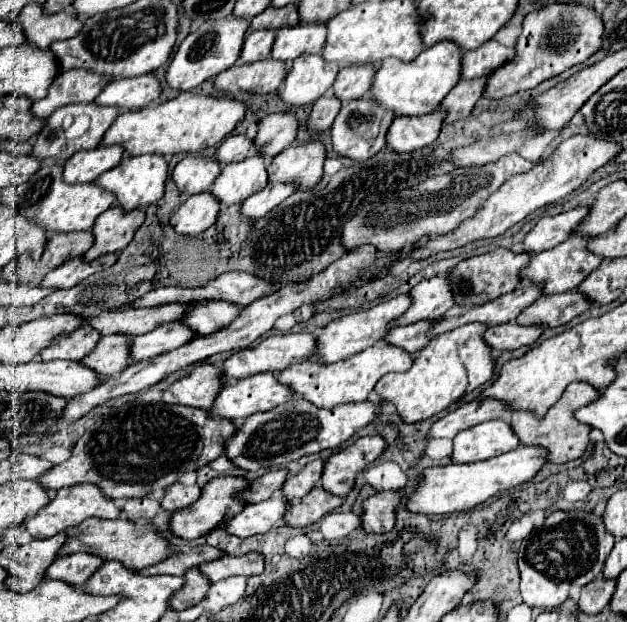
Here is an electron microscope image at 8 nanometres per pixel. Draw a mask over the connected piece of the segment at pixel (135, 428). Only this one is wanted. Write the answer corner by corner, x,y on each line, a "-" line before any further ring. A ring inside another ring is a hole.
130,401
90,421
74,445
72,457
44,473
40,483
54,491
78,483
92,483
110,499
146,497
154,489
166,489
180,475
196,471
224,455
224,439
232,431
236,431
234,423
208,419
208,411
204,409

